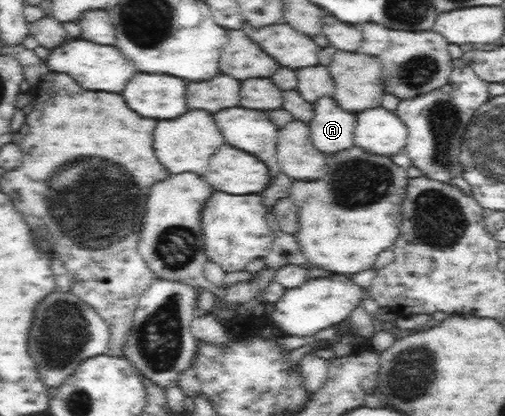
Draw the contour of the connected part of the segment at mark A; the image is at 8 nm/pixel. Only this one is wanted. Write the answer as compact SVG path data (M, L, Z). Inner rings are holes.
M332 97L314 102L314 115L308 122L314 150L327 158L354 147L353 130L357 117L341 109Z

